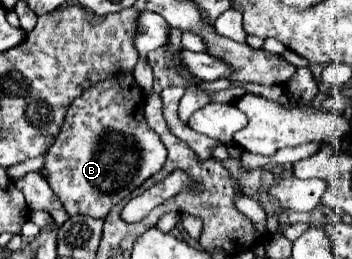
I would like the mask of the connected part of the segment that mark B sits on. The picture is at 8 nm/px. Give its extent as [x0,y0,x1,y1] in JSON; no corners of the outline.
[44,74,168,220]

